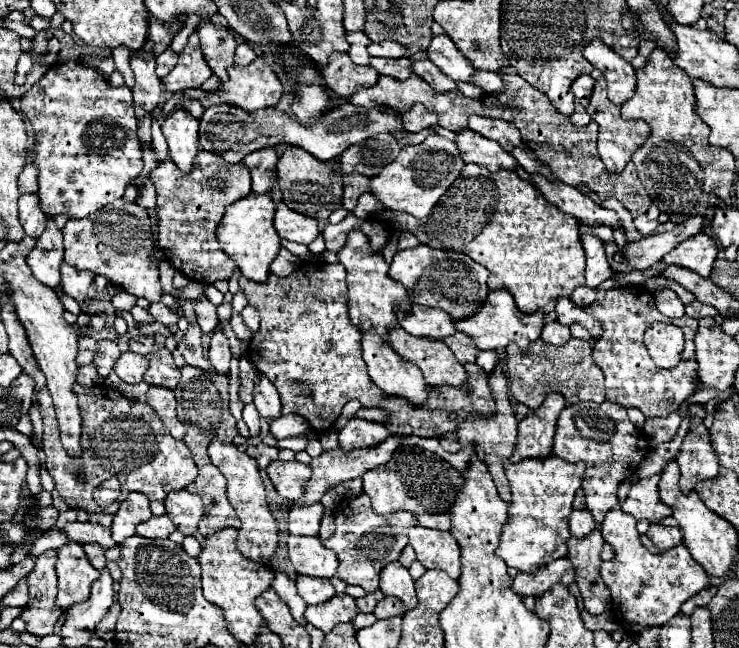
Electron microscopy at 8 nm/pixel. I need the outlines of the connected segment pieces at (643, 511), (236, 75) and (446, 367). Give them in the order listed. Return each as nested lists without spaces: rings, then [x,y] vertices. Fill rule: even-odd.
[[[653,475],[647,479],[639,479],[631,489],[621,505],[621,509],[629,515],[633,515],[637,521],[647,519],[651,523],[661,521],[671,515],[671,507],[665,505],[659,497],[659,479],[661,475]]]
[[[257,57],[247,67],[231,65],[227,71],[229,81],[221,83],[217,91],[205,95],[201,99],[203,107],[211,107],[215,103],[231,103],[245,111],[257,111],[275,107],[279,103],[283,85],[271,65],[265,63],[261,57]]]
[[[391,325],[389,343],[403,359],[411,361],[423,371],[429,385],[463,385],[467,379],[465,367],[455,359],[443,341],[413,337],[399,325]]]

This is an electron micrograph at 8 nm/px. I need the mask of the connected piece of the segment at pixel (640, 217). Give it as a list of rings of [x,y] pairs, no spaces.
[[[637,214],[633,222],[636,226],[636,228],[644,235],[650,235],[652,232],[656,229],[658,226],[658,221],[657,220],[650,220],[647,217],[647,214]]]

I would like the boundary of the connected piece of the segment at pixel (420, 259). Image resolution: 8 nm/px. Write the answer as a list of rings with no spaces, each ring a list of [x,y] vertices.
[[[427,245],[397,251],[389,269],[389,277],[399,281],[407,289],[411,303],[425,307],[439,307],[445,313],[449,313],[455,321],[479,313],[489,295],[487,287],[489,273],[485,267],[479,267],[463,253],[435,251]]]

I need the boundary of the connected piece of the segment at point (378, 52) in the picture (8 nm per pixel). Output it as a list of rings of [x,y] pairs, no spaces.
[[[397,41],[369,43],[367,51],[369,51],[371,57],[387,57],[387,59],[399,59],[399,57],[405,57],[405,47],[399,45]]]

